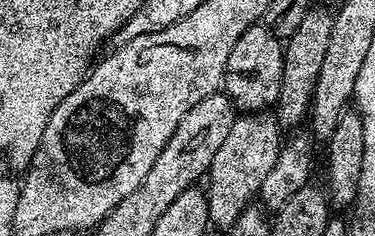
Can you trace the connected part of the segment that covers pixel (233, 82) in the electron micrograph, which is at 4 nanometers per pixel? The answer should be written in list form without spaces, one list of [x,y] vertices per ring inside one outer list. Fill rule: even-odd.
[[[263,23],[250,26],[246,34],[234,42],[230,58],[226,58],[222,91],[232,99],[232,103],[244,114],[260,114],[271,109],[282,90],[282,62],[284,44]]]

